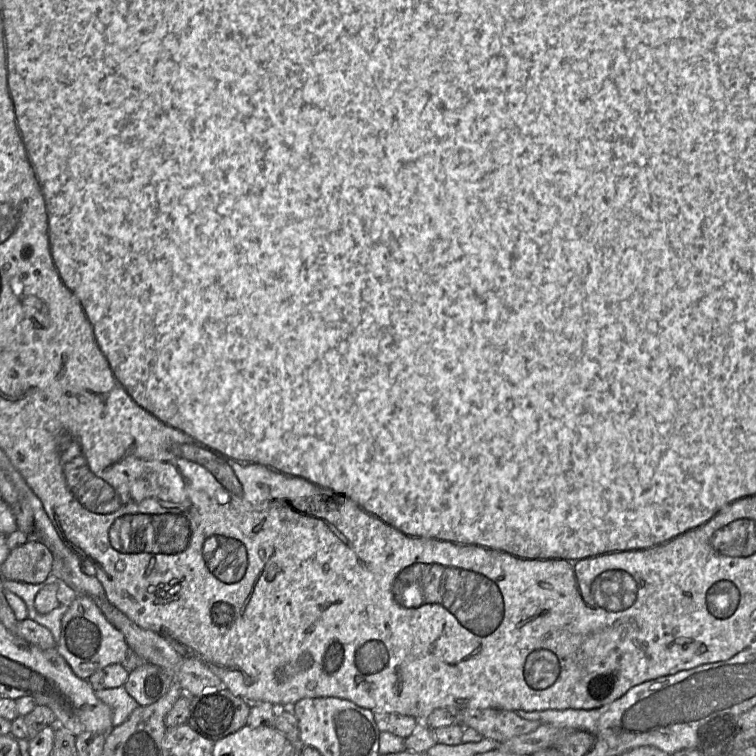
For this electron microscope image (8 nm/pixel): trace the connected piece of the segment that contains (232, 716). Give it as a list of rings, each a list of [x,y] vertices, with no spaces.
[[[227,689],[191,697],[187,724],[216,742],[247,725],[251,703]]]

